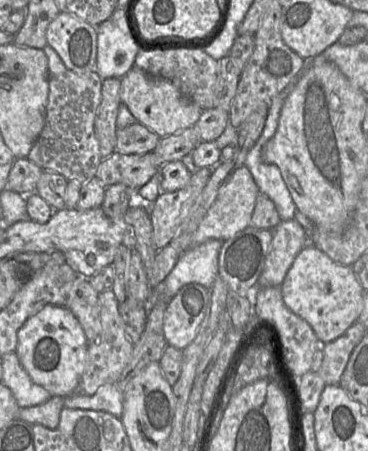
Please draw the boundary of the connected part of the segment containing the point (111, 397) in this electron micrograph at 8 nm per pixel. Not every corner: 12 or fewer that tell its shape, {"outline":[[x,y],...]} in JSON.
{"outline":[[104,384],[93,395],[73,393],[64,407],[103,411],[121,419],[124,392]]}

